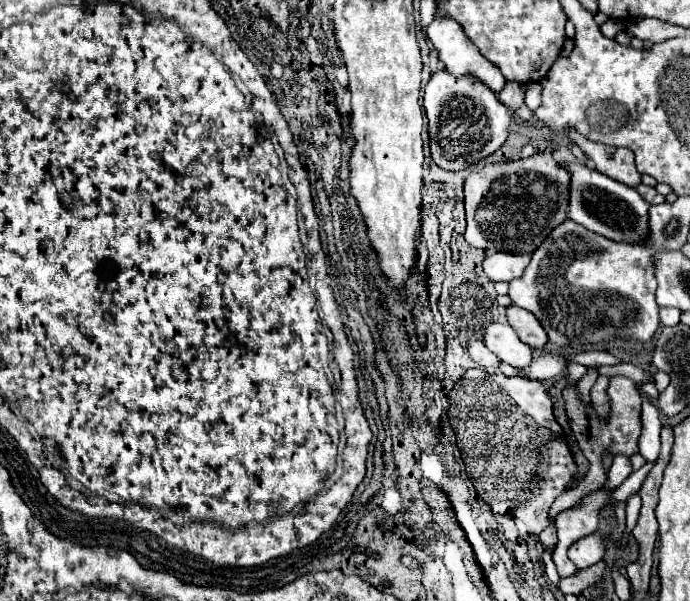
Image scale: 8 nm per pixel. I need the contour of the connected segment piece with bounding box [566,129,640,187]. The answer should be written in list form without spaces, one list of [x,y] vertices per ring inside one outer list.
[[[566,129],[566,135],[596,163],[596,171],[600,171],[628,187],[640,185],[640,173],[634,165],[634,153],[630,153],[630,149],[614,149],[614,147],[608,147],[602,143],[588,141],[576,129]]]

